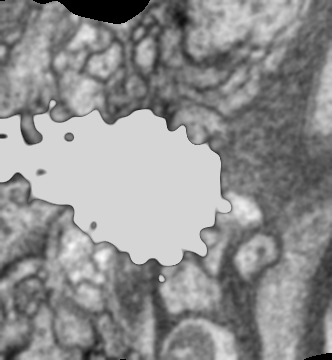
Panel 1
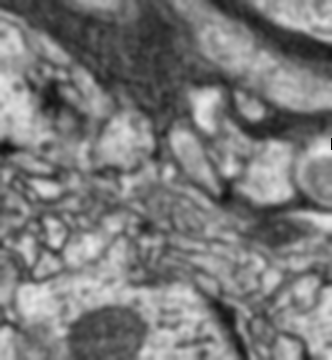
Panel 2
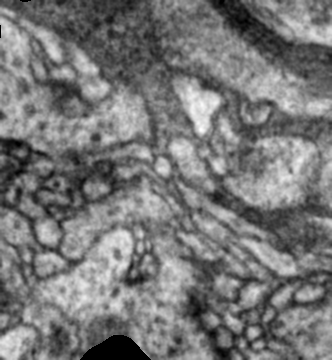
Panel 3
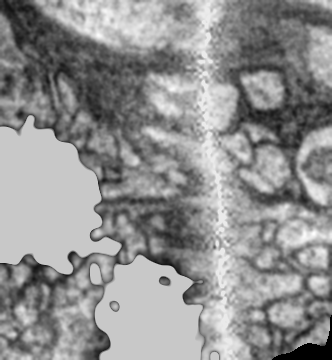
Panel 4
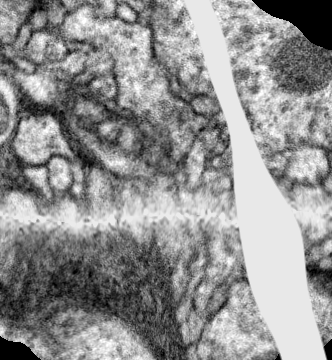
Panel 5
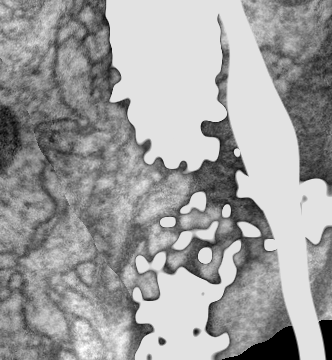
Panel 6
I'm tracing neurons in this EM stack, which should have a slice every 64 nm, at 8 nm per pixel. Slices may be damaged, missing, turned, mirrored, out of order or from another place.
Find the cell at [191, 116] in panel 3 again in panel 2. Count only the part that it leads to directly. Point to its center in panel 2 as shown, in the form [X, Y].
[205, 101]

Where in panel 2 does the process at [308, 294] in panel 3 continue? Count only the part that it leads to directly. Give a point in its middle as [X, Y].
[305, 287]

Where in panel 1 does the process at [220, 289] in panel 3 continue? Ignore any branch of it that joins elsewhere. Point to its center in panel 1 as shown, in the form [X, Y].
[85, 271]

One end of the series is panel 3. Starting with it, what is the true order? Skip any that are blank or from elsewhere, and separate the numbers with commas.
3, 2, 1, 6, 5, 4

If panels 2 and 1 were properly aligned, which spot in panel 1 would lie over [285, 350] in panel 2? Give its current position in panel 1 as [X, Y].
[17, 326]

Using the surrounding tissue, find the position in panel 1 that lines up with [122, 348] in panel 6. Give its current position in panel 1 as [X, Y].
[147, 337]

